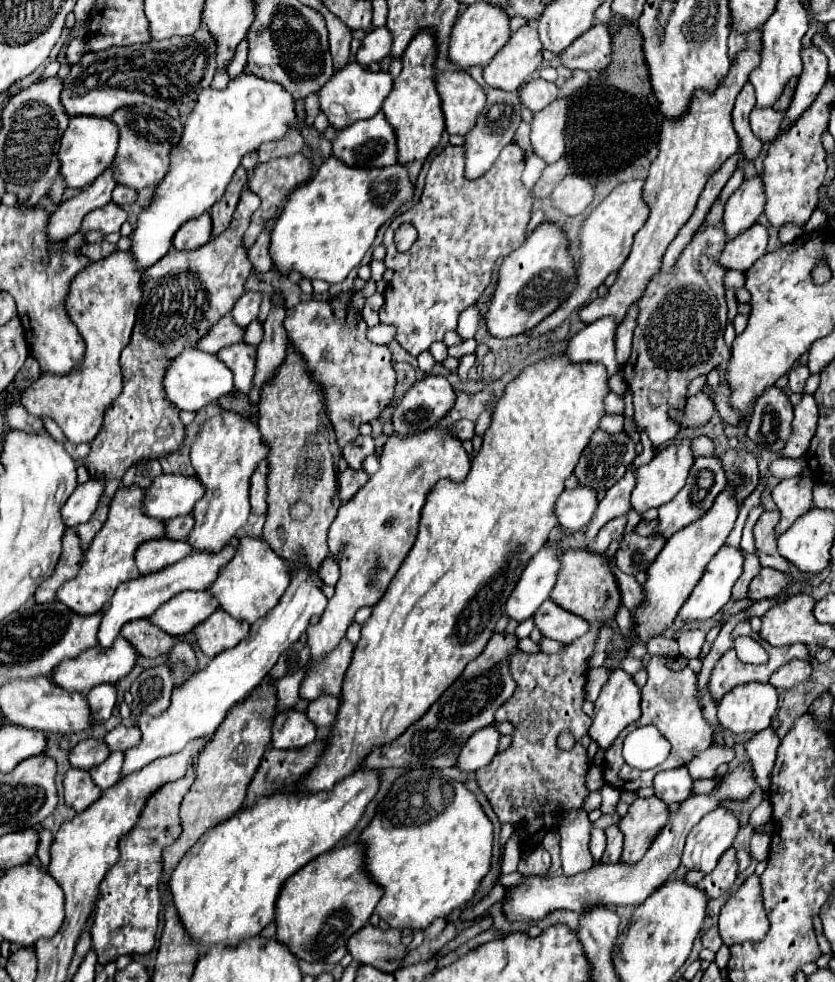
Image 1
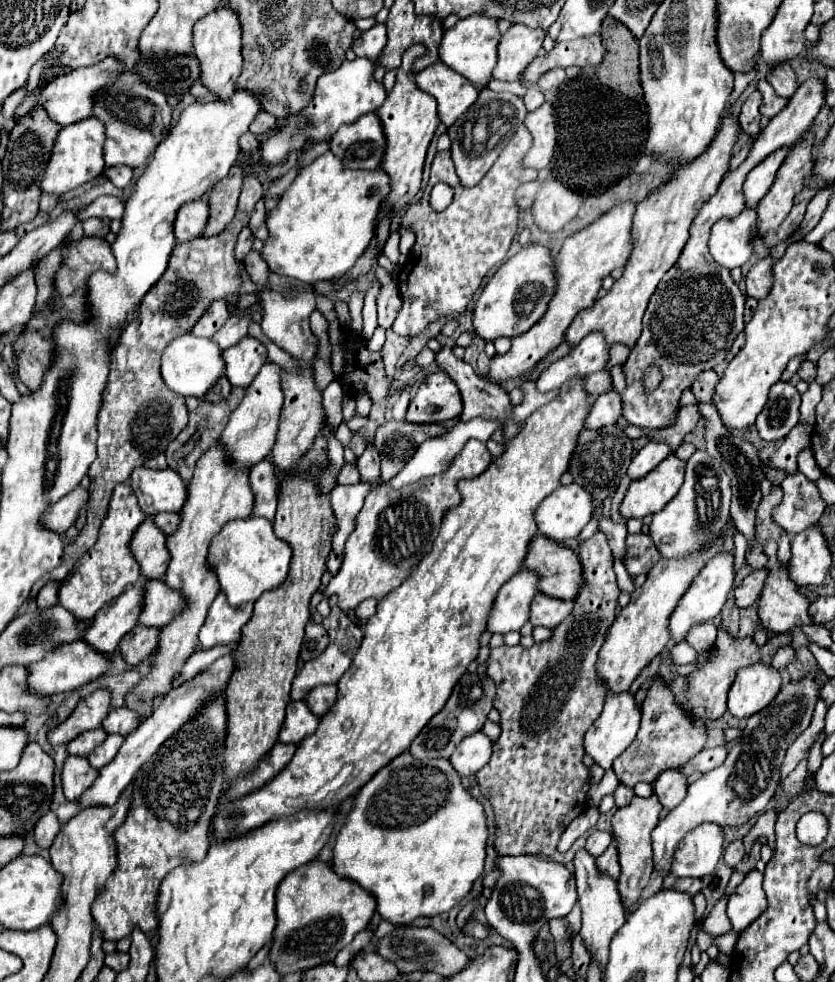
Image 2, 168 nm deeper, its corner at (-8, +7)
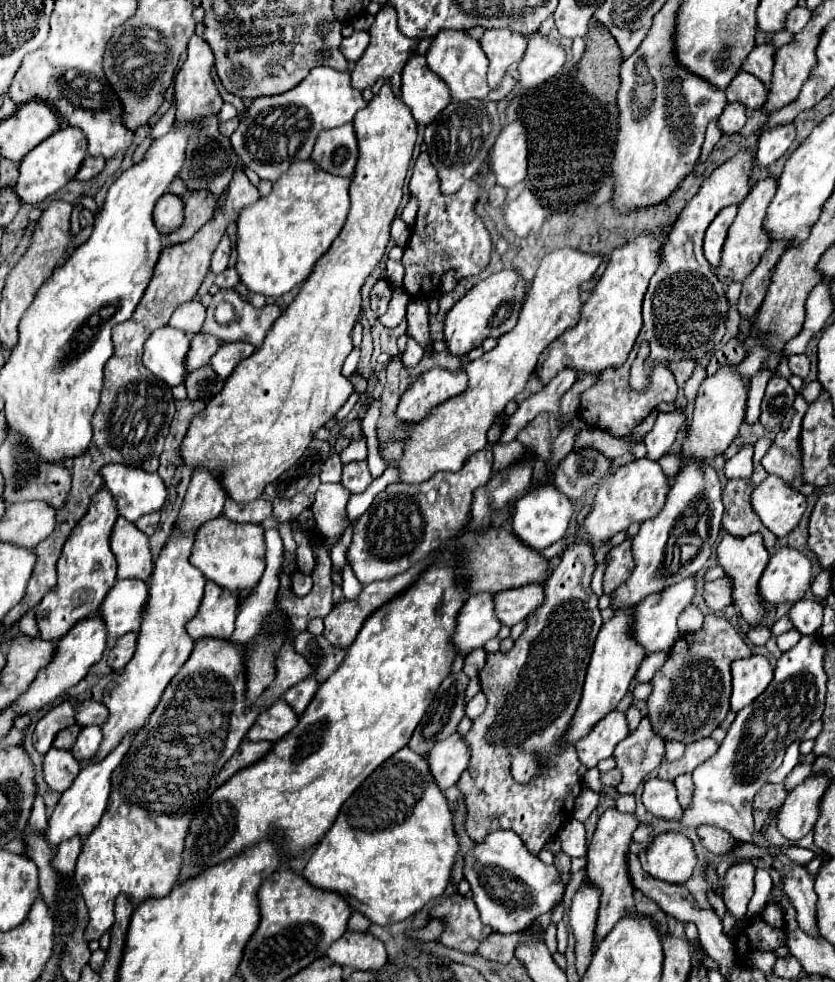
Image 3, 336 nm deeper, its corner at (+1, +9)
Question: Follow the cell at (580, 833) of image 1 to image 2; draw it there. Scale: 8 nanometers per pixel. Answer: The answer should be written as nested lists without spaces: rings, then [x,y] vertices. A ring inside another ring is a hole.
[[[578,851],[574,857],[574,875],[576,875],[576,885],[578,885],[578,901],[582,907],[582,939],[584,945],[588,949],[588,953],[602,965],[606,965],[608,959],[608,947],[610,941],[614,937],[614,933],[626,923],[626,915],[624,915],[624,907],[618,895],[618,885],[614,879],[610,879],[608,875],[602,875],[596,867],[596,859],[588,853],[588,851]]]

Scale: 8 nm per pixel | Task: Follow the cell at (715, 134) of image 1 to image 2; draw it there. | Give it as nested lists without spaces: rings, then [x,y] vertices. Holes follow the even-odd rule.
[[[724,115],[720,131],[716,139],[710,143],[708,151],[704,151],[698,159],[686,163],[686,165],[676,165],[674,177],[652,193],[644,203],[636,207],[634,213],[634,245],[632,253],[624,265],[624,273],[618,281],[614,281],[612,289],[594,303],[588,311],[576,315],[572,325],[566,331],[566,341],[570,347],[576,347],[588,333],[600,331],[606,339],[606,345],[612,347],[616,343],[626,345],[628,349],[634,347],[642,333],[642,315],[648,307],[648,299],[654,293],[656,285],[664,277],[664,273],[678,261],[686,241],[688,241],[688,229],[702,209],[702,205],[716,193],[724,173],[728,171],[728,161],[732,157],[732,147],[738,139],[740,127],[738,119],[732,115]]]

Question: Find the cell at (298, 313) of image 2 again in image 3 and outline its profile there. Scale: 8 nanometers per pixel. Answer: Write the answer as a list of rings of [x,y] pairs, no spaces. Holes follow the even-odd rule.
[[[221,289],[217,295],[213,295],[211,305],[207,307],[207,321],[203,325],[203,333],[213,333],[225,343],[231,341],[247,341],[253,347],[261,347],[265,333],[275,323],[275,319],[281,315],[279,305],[265,305],[261,309],[253,307],[241,295],[233,289]],[[227,301],[233,305],[237,321],[231,321],[227,325],[221,325],[215,321],[215,307],[217,303]]]

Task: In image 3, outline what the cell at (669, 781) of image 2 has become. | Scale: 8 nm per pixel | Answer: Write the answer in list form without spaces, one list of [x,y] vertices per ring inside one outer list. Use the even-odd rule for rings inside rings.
[[[659,777],[647,779],[643,787],[643,805],[649,813],[661,819],[679,819],[683,807],[677,801],[677,791],[671,781]]]

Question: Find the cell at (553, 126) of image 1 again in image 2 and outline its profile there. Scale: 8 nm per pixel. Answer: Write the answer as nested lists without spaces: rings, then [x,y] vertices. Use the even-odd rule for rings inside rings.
[[[544,103],[536,111],[528,113],[524,127],[532,135],[532,147],[522,159],[522,165],[540,171],[550,165],[556,149],[556,119],[552,115],[552,105]]]

